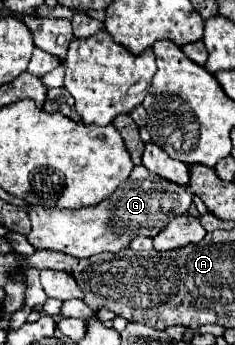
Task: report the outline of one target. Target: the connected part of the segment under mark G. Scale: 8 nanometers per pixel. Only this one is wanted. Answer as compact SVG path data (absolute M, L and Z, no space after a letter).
M134 166L128 180L118 186L118 190L94 206L84 206L80 210L58 210L58 208L32 208L32 232L26 236L34 248L50 248L76 258L88 258L100 252L120 252L130 244L134 236L154 238L172 218L186 214L192 206L194 194L188 186L168 182L154 176L144 166Z

